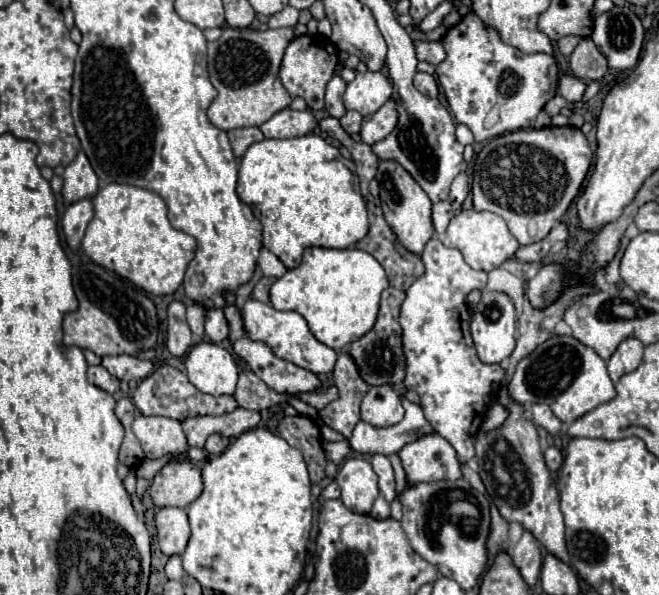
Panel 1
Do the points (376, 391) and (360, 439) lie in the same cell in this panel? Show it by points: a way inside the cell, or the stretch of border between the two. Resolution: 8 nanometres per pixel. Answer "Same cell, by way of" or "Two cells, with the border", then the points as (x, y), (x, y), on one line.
Two cells, with the border (360, 421), (365, 421), (371, 424), (371, 426), (378, 427), (389, 427), (399, 424), (403, 420), (405, 413), (401, 397)

